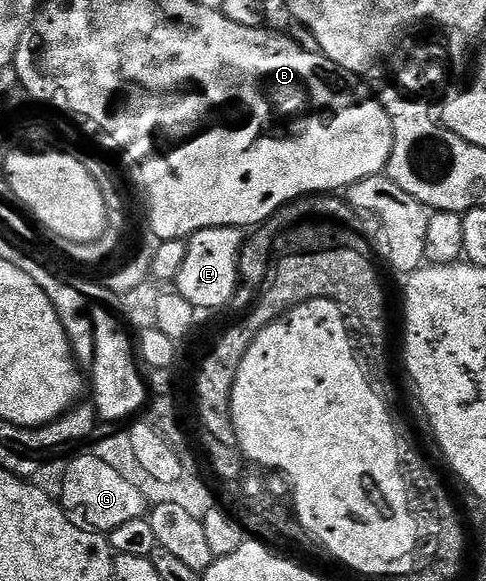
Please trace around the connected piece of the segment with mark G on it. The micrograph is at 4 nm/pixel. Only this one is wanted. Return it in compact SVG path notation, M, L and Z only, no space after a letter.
M91 453L78 454L66 466L59 502L69 513L81 511L82 517L86 519L84 522L97 533L119 529L119 525L142 518L147 511L147 506L145 507L147 496L139 489L135 489L135 485L131 485L131 481L127 481L123 473L115 473L115 469L107 465L107 461L99 461L99 457Z

